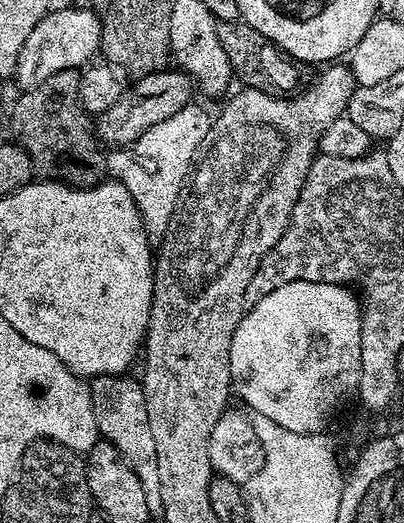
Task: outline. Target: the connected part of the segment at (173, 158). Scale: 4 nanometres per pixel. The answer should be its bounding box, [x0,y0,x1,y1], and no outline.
[109,102,211,238]

